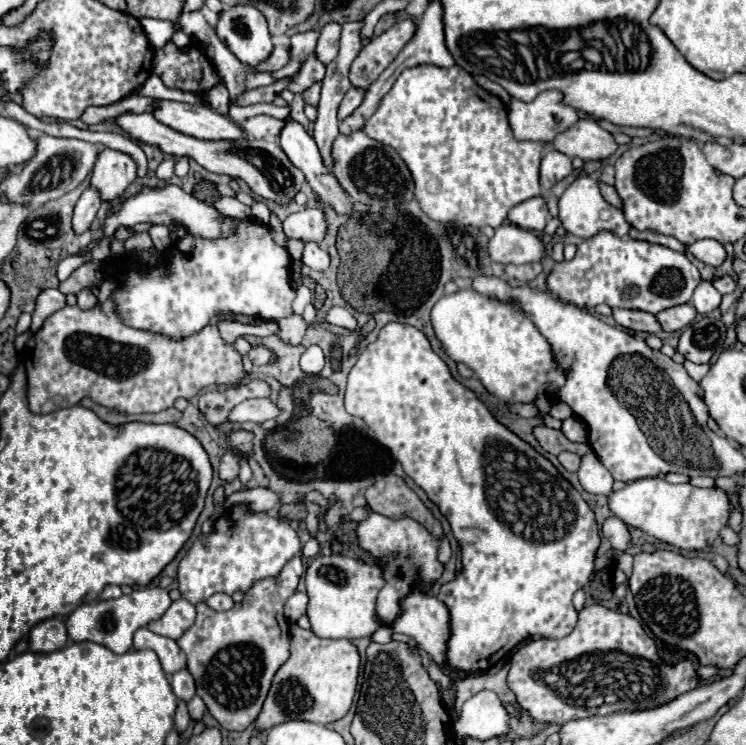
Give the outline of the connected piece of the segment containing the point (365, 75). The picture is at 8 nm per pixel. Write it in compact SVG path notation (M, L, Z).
M408 17L394 23L382 35L372 37L356 57L356 63L352 63L352 85L370 87L378 79L378 75L396 59L402 47L414 37L414 33L416 23Z

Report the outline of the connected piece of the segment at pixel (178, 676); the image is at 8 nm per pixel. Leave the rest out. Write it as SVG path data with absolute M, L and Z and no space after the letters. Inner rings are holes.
M182 669L182 671L176 671L172 677L170 677L170 685L176 693L178 699L182 701L190 701L196 693L196 687L194 687L194 679L190 675L188 669Z

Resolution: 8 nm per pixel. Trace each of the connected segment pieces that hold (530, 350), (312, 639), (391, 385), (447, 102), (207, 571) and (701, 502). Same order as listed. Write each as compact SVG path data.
M458 289L436 301L430 321L444 353L470 367L482 385L504 403L532 403L538 395L554 397L554 389L564 385L566 375L556 369L548 341L512 303L496 303L472 289Z
M290 627L290 659L278 669L262 713L256 719L258 729L272 729L278 723L304 719L312 723L334 723L342 719L354 699L360 673L360 653L350 639L322 639L312 631Z
M388 323L386 327L382 327L382 331L378 333L378 339L362 351L356 365L352 367L352 371L348 375L344 403L346 403L346 411L354 417L360 417L374 431L376 439L382 445L386 445L390 449L390 453L402 463L404 473L408 477L412 477L428 493L428 497L440 507L442 515L446 515L446 519L450 521L454 537L458 539L458 543L462 547L462 565L464 565L462 573L454 581L442 585L440 593L438 593L438 599L448 607L448 613L450 613L450 637L446 643L446 665L450 665L452 669L458 669L458 671L466 671L466 673L480 673L480 671L488 671L490 667L494 667L518 643L522 643L524 639L528 639L532 635L542 635L546 639L548 637L560 639L560 637L570 635L578 621L578 613L574 611L574 605L572 605L572 595L578 589L584 589L584 585L588 583L588 579L594 571L594 557L596 557L596 549L600 545L600 535L598 535L598 525L596 525L592 509L586 505L586 501L580 497L580 493L556 471L556 467L546 457L536 453L528 443L524 443L520 437L516 437L512 431L508 431L502 423L498 423L492 417L492 413L486 409L486 405L482 401L478 401L478 397L468 387L454 381L446 363L432 351L426 335L410 325Z
M418 65L404 69L392 89L382 97L376 113L364 121L362 131L392 149L404 159L414 179L414 197L420 209L434 221L460 223L470 227L498 227L510 207L538 197L540 187L540 159L546 143L540 141L518 141L512 135L506 117L506 105L482 89L470 73L462 67L436 67Z
M232 505L216 519L208 535L202 533L194 541L192 549L178 563L178 589L194 605L218 591L228 595L234 591L246 593L256 581L276 577L296 555L300 555L300 539L290 521L254 513L248 505Z
M662 477L626 483L620 491L612 491L608 495L608 507L628 527L640 529L680 549L708 549L716 541L720 529L728 525L730 515L730 501L718 487L700 489L690 483L672 485Z

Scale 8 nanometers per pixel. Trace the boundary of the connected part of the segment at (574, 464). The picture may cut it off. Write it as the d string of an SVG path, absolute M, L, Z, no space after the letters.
M568 451L560 453L560 455L558 455L558 461L560 461L560 465L562 465L566 471L578 471L578 467L580 467L580 457L574 455L574 453L568 453Z

